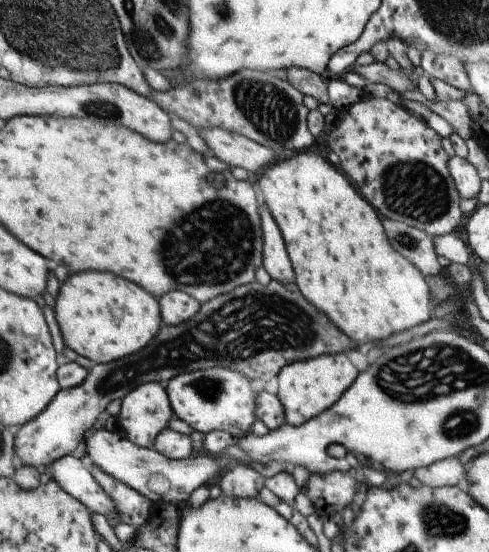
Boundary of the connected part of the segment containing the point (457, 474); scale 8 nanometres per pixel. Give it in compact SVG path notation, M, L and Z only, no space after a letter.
M447 457L430 466L418 468L412 474L418 482L428 487L459 486L465 480L466 467L459 460Z

